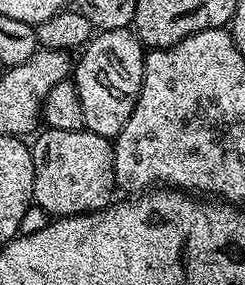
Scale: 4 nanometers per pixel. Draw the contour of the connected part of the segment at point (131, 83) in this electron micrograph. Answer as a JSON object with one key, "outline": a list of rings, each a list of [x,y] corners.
{"outline":[[[102,29],[80,50],[71,80],[79,91],[83,103],[83,123],[90,133],[116,139],[123,131],[123,123],[131,119],[139,91],[143,87],[143,67],[146,46],[141,44],[136,32],[128,29]]]}

